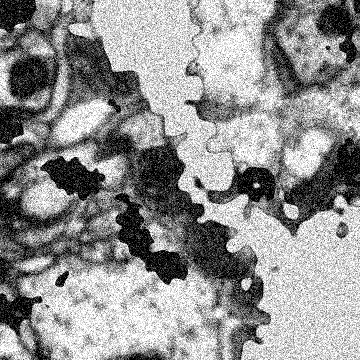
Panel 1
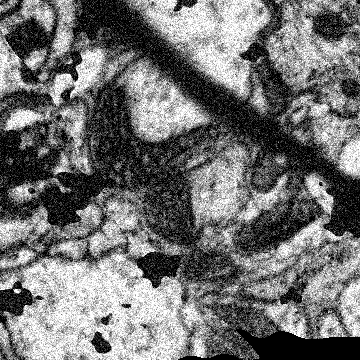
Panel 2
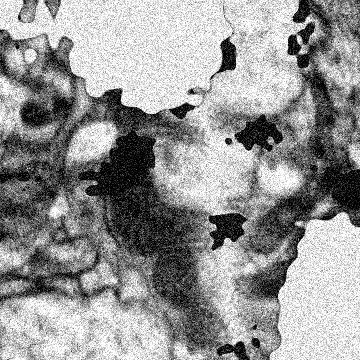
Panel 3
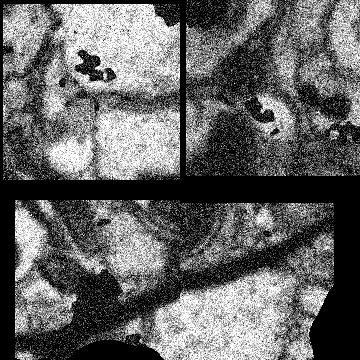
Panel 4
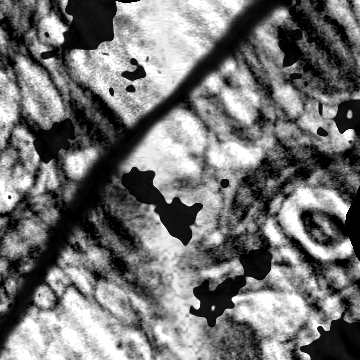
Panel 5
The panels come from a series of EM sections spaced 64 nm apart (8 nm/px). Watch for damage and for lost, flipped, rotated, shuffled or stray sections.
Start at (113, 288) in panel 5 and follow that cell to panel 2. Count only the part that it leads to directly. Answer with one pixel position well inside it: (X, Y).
(124, 215)

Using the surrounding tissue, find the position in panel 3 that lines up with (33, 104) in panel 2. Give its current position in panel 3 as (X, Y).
(30, 143)

